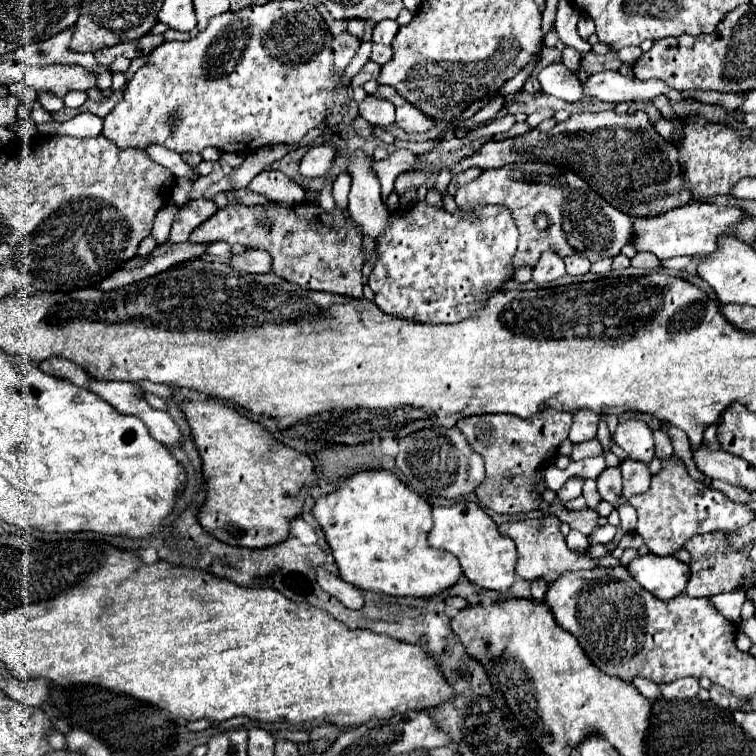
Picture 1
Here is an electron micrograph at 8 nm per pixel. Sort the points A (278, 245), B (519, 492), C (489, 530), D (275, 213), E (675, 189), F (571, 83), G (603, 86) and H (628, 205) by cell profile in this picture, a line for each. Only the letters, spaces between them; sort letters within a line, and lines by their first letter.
A D
B
C
E H
F
G

